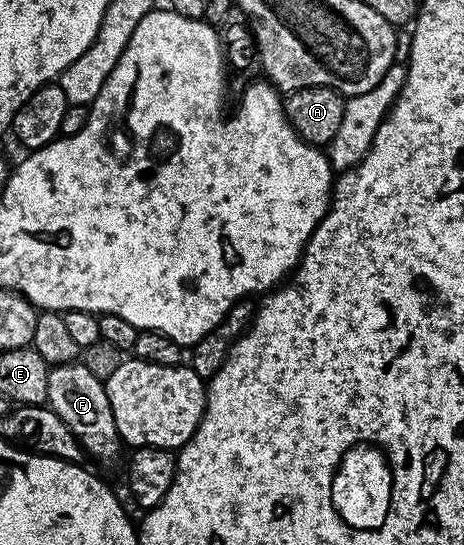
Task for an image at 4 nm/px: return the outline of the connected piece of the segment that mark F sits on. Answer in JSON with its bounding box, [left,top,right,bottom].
[48,361,124,459]

